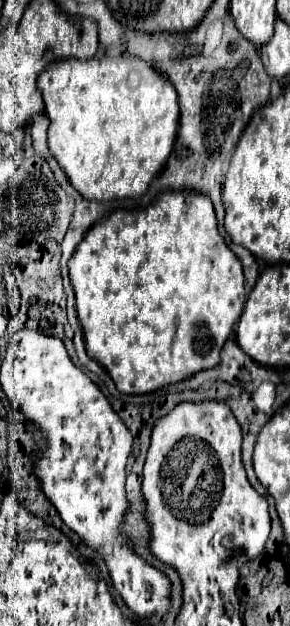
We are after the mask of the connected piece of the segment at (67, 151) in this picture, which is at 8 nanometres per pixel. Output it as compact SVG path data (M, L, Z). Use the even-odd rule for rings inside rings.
M120 55L120 57L102 57L102 59L60 59L50 63L36 81L38 89L44 95L44 113L50 119L50 127L48 127L48 149L52 153L52 157L58 161L58 165L66 171L72 187L86 199L92 201L108 201L114 197L140 197L146 193L148 183L152 181L152 177L164 167L172 147L174 147L174 139L176 139L176 131L178 131L178 95L174 91L174 87L170 85L170 81L158 73L154 67L150 67L146 61L142 61L138 55Z

